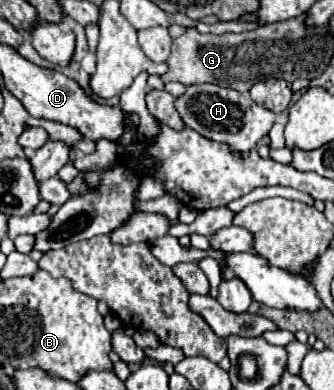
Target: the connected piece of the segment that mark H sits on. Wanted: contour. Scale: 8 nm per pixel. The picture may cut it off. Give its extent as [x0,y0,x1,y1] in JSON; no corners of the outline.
[175,84,275,154]

